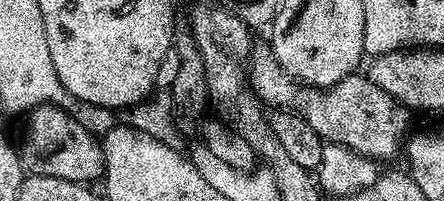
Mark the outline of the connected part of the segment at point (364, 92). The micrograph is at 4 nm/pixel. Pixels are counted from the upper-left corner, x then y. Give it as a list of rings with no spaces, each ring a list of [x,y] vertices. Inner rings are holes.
[[[256,47],[250,54],[250,84],[265,106],[291,110],[306,119],[325,142],[350,147],[377,163],[390,160],[399,149],[401,152],[410,133],[409,110],[360,71],[351,73],[329,89],[318,89],[292,78],[278,63],[271,48]]]

